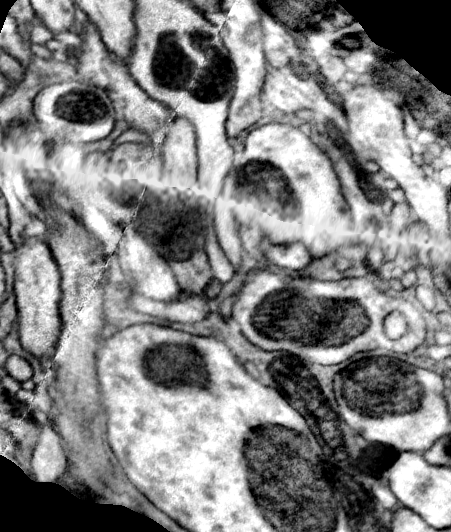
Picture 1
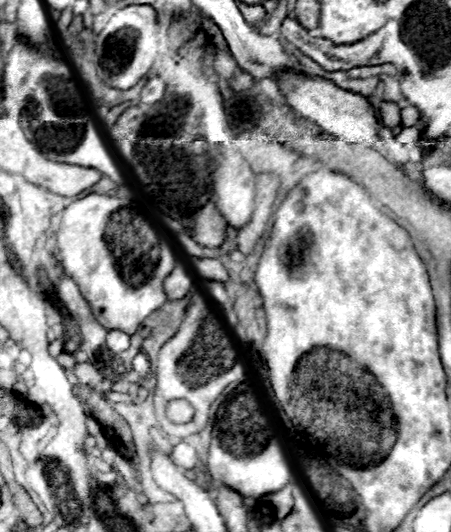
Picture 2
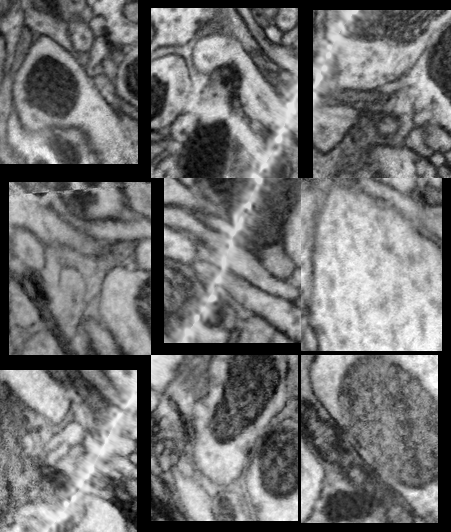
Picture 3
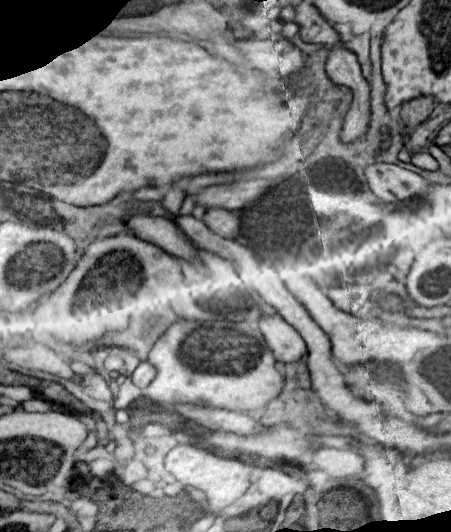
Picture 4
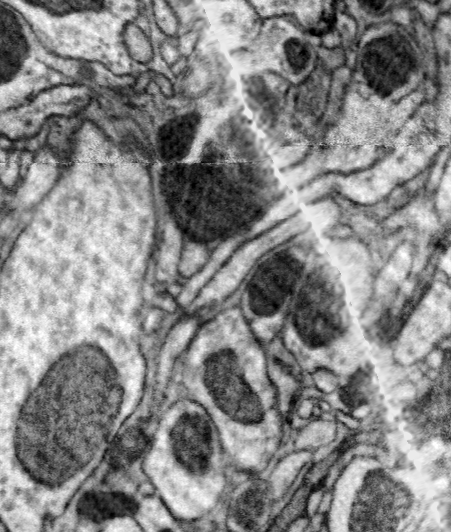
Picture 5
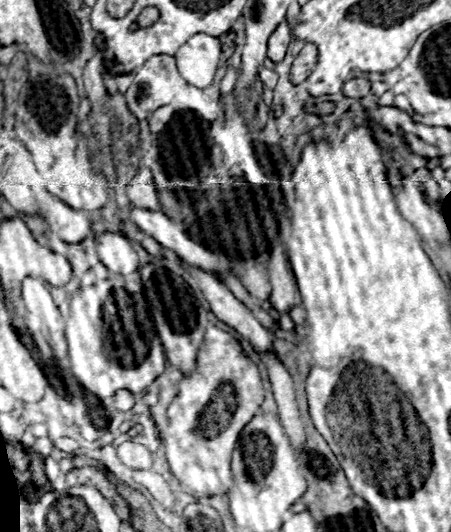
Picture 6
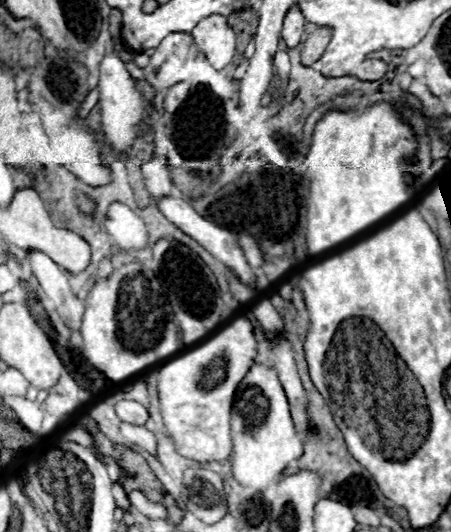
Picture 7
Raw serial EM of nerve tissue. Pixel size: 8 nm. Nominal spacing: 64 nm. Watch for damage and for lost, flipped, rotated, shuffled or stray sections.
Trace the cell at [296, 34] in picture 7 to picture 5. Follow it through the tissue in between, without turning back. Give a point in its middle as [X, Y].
[165, 18]

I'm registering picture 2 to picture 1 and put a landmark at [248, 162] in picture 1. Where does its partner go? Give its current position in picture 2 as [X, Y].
[120, 206]

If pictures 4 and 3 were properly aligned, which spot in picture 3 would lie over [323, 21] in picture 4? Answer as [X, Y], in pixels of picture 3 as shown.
[438, 127]

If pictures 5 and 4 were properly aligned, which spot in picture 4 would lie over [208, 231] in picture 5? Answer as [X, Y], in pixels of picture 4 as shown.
[248, 229]

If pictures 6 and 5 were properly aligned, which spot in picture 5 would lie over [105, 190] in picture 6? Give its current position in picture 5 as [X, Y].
[333, 151]

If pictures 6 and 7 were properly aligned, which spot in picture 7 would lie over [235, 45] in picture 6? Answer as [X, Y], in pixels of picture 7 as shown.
[251, 24]

